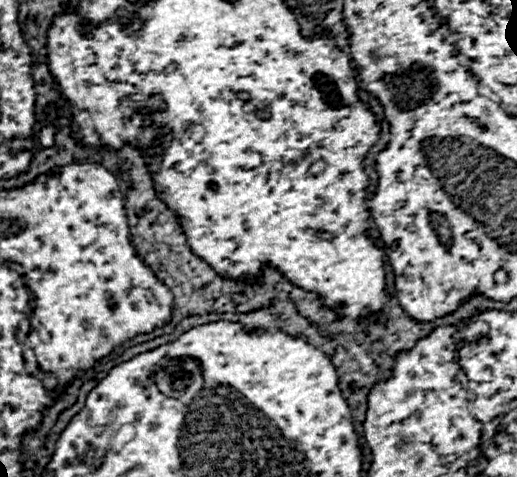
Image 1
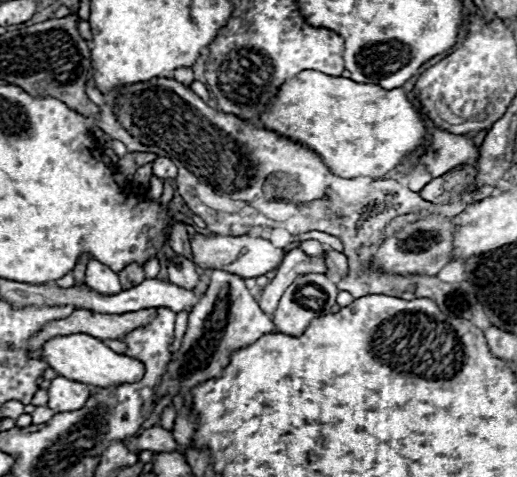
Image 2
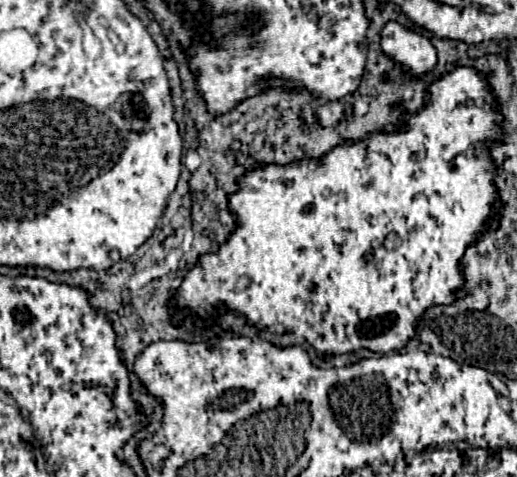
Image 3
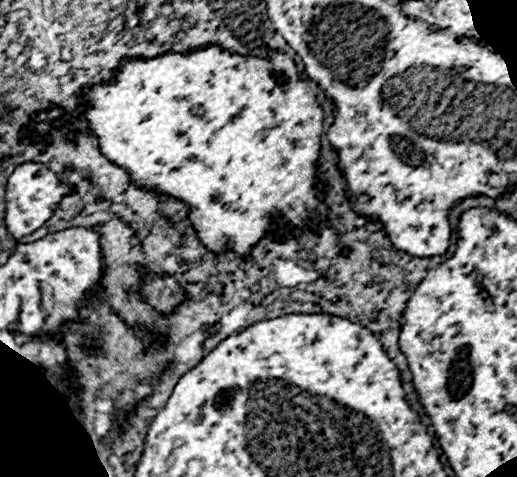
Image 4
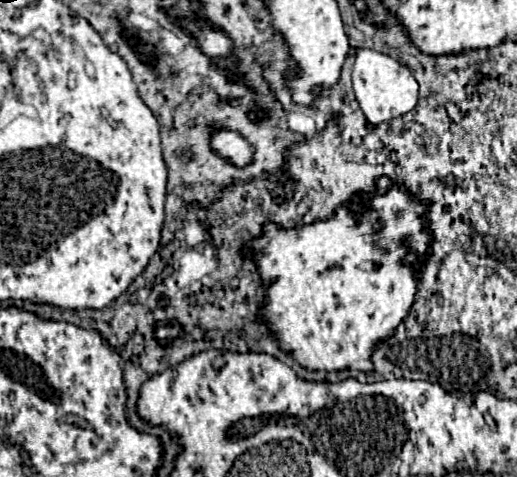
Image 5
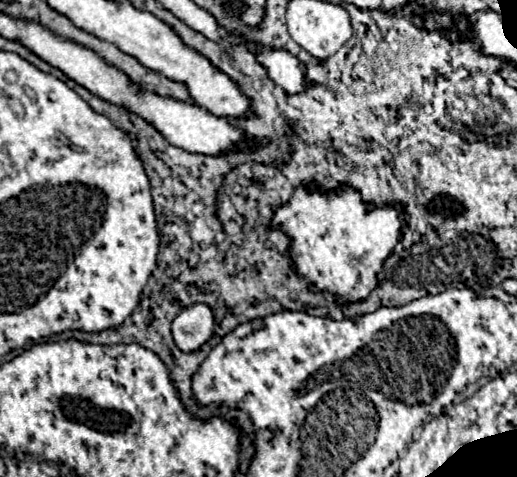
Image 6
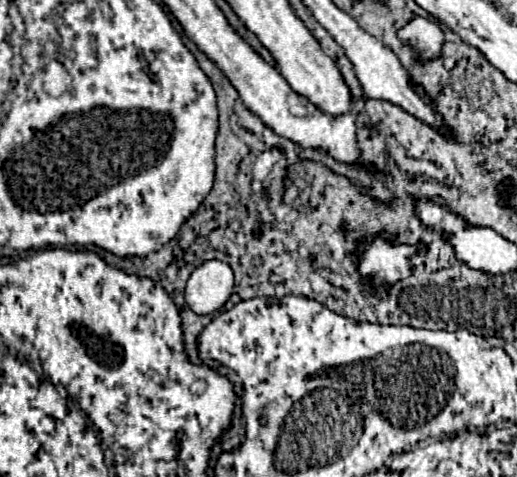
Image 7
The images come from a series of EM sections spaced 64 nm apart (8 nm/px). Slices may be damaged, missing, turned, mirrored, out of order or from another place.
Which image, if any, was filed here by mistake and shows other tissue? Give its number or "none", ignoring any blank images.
2

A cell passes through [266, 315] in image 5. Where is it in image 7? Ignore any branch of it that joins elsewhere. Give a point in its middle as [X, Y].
[380, 262]

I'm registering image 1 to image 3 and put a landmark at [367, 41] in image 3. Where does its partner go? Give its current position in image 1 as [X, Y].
[54, 166]

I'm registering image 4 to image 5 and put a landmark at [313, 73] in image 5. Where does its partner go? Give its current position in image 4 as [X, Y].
[58, 263]

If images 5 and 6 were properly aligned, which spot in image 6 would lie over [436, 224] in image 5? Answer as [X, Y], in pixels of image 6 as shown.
[413, 136]

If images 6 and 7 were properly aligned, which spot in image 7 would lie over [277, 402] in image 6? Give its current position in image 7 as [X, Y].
[267, 383]

